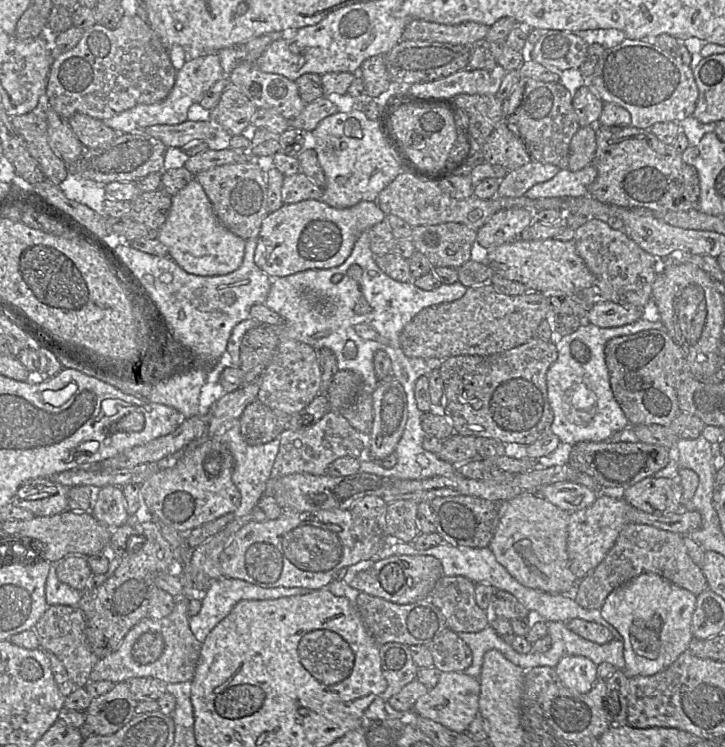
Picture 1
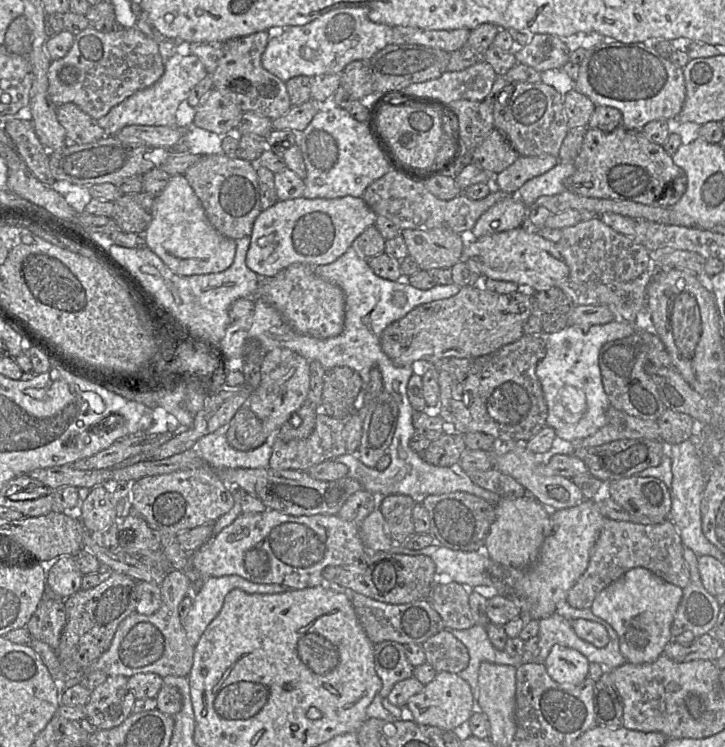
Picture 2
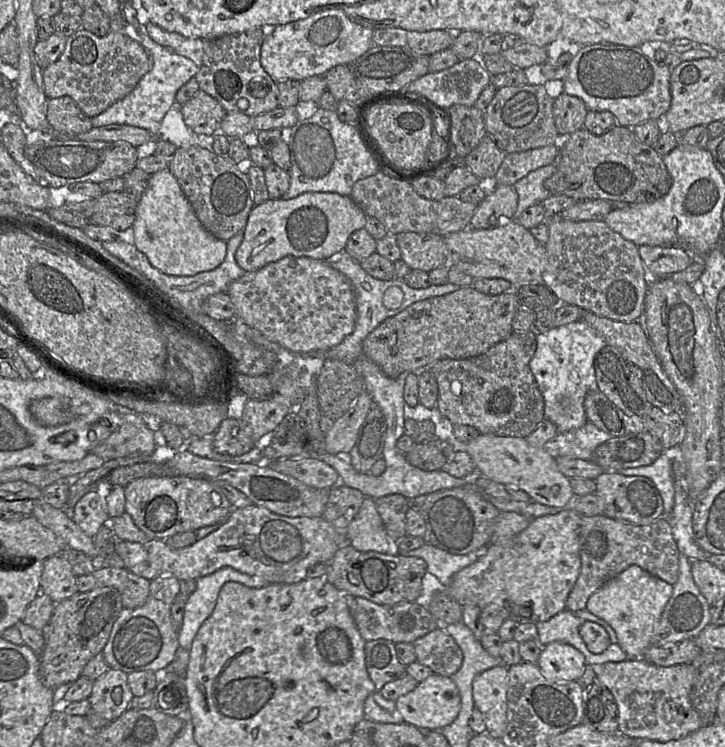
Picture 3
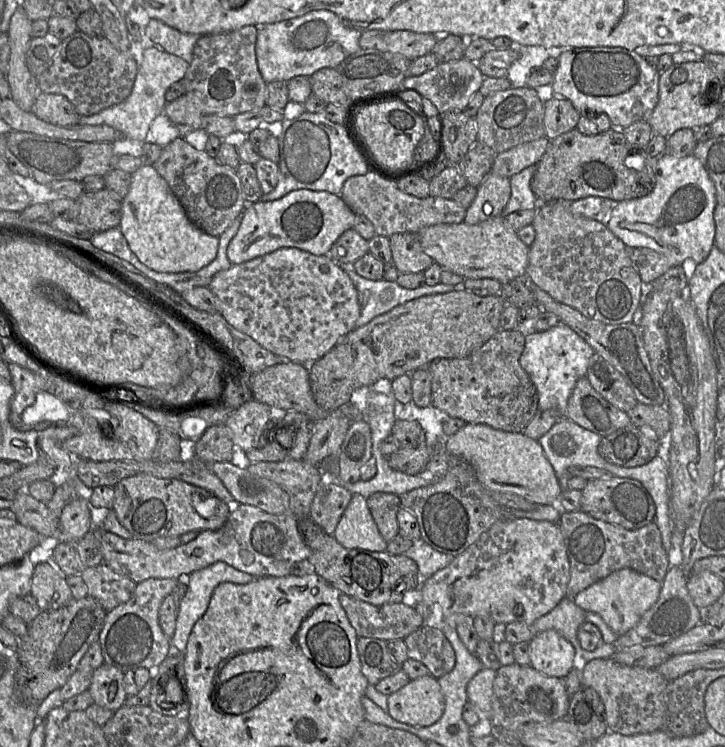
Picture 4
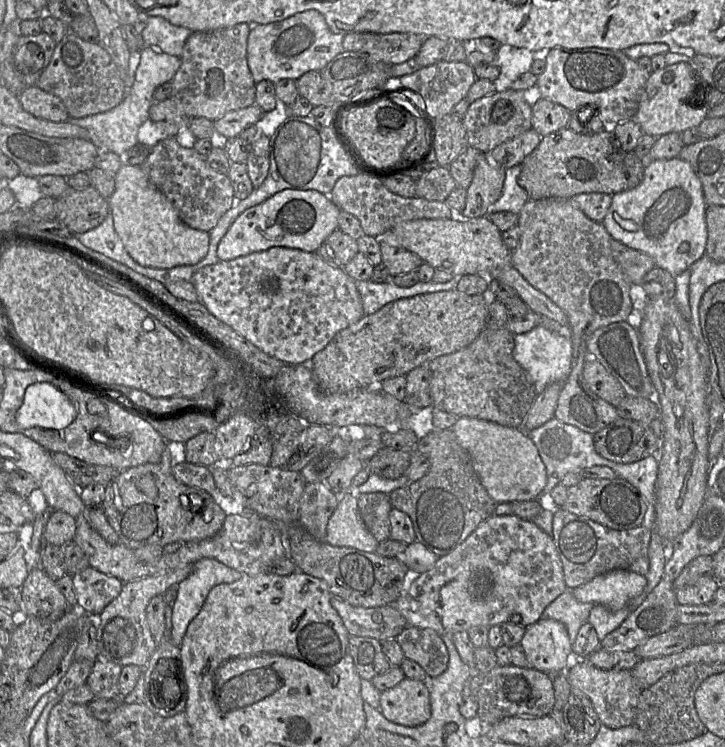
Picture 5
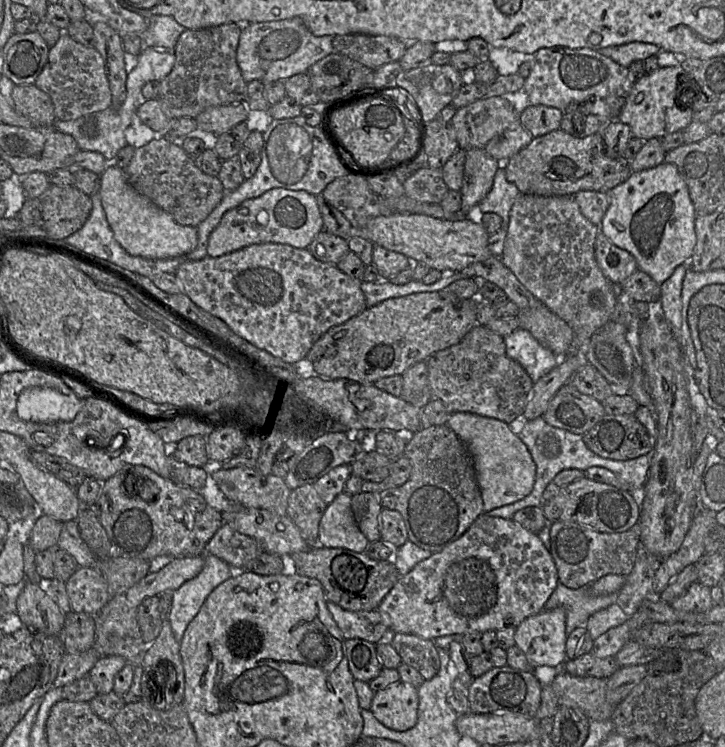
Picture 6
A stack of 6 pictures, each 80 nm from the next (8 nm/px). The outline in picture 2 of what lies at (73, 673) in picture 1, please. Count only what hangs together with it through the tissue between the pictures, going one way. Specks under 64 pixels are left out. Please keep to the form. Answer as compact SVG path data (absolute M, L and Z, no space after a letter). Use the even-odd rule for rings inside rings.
M43 598L25 628L34 639L45 642L56 651L65 624L63 601Z

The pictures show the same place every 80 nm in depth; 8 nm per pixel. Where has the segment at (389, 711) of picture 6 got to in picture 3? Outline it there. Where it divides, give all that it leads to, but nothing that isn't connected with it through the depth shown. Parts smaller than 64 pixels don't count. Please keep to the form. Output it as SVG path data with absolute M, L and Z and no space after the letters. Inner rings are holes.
M432 674L419 682L414 690L399 697L395 705L405 723L412 724L419 729L438 731L457 718L461 708L461 697L451 677Z

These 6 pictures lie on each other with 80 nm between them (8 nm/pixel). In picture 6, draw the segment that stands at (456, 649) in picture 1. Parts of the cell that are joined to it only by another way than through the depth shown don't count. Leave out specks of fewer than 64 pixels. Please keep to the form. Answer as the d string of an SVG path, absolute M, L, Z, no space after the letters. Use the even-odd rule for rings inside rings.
M390 633L390 643L400 655L402 663L415 668L425 680L433 678L440 669L439 650L431 639L424 639L413 634Z

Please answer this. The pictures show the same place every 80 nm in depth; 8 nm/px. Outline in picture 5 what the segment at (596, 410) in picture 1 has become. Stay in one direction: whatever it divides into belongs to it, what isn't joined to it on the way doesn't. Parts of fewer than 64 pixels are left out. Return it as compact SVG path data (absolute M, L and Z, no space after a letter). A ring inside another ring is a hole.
M539 325L526 333L515 335L514 342L513 357L532 381L536 394L552 383L563 384L568 379L572 364L572 342L569 336Z

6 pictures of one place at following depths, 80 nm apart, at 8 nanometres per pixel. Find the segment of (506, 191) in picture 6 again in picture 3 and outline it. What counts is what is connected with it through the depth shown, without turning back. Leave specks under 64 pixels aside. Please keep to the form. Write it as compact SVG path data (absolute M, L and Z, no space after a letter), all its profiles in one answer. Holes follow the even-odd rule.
M549 164L530 172L528 175L517 181L513 187L518 194L518 205L515 212L515 219L528 207L540 204L551 196L545 188L544 182L556 171L556 164Z

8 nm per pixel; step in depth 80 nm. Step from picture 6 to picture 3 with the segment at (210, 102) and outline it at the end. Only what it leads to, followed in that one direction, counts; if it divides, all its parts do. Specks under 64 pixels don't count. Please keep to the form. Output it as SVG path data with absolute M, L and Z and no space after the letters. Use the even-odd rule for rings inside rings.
M256 28L206 42L202 63L194 78L200 90L215 98L227 113L253 117L279 107L277 83L260 62L261 46L269 30Z

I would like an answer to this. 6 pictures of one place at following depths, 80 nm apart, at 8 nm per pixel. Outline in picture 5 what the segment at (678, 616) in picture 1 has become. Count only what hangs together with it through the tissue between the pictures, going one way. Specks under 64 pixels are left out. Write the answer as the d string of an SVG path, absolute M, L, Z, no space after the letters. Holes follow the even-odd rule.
M613 570L573 589L574 597L583 603L602 605L612 611L627 608L647 585L645 576L628 570Z

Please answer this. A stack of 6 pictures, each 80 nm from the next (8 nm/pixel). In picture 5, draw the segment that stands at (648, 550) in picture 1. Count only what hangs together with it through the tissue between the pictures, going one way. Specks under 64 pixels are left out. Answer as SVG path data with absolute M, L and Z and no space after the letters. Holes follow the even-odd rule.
M558 508L554 514L552 532L567 589L573 590L613 570L628 570L643 576L649 570L648 549L652 530L647 525L614 530L587 517Z

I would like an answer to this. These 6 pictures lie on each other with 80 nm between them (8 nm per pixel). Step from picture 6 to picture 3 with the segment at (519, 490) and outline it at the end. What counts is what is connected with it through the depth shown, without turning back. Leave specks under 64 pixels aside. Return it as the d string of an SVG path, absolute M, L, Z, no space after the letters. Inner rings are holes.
M480 434L468 443L456 444L454 446L454 452L457 451L465 451L471 456L478 473L481 473L497 483L518 487L526 492L530 499L536 503L564 509L575 496L570 485L570 479L558 470L555 458L553 458L545 448L531 446L525 438Z

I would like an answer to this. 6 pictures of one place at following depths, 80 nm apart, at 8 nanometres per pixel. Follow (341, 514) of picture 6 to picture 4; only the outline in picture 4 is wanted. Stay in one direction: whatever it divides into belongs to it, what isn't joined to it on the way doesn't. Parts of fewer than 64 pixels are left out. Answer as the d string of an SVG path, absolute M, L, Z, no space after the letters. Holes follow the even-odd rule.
M352 493L351 501L343 512L334 538L348 549L386 551L387 543L381 536L367 506L367 498Z

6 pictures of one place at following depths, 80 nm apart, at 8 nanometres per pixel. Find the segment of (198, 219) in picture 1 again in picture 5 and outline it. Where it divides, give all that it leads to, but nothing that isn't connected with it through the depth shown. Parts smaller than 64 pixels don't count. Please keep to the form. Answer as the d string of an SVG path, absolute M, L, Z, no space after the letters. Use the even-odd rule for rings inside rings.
M121 165L114 178L115 189L108 198L110 215L116 233L134 261L145 267L167 269L194 265L206 256L209 232L183 223L171 202L151 183L140 166Z

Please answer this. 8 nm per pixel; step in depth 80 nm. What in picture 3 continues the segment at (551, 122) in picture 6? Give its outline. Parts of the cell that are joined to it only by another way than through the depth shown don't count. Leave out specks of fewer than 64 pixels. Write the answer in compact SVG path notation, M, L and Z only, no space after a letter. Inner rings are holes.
M563 92L554 99L553 114L555 125L561 136L583 128L589 109L577 96Z

